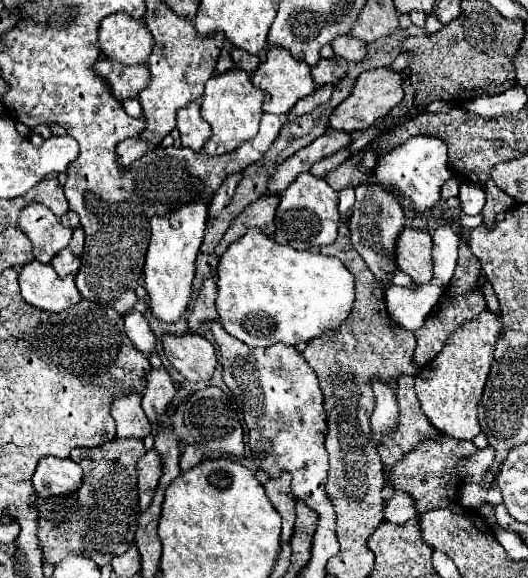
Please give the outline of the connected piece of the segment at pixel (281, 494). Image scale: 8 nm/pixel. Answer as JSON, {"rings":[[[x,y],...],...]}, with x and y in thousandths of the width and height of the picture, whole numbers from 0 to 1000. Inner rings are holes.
{"rings":[[[534,817],[530,827],[511,827],[500,837],[511,869],[534,893],[534,938],[549,934],[549,927],[557,920],[557,900],[561,900],[561,882],[557,882],[561,862],[549,848],[549,830],[553,830],[553,824],[545,817]]]}

